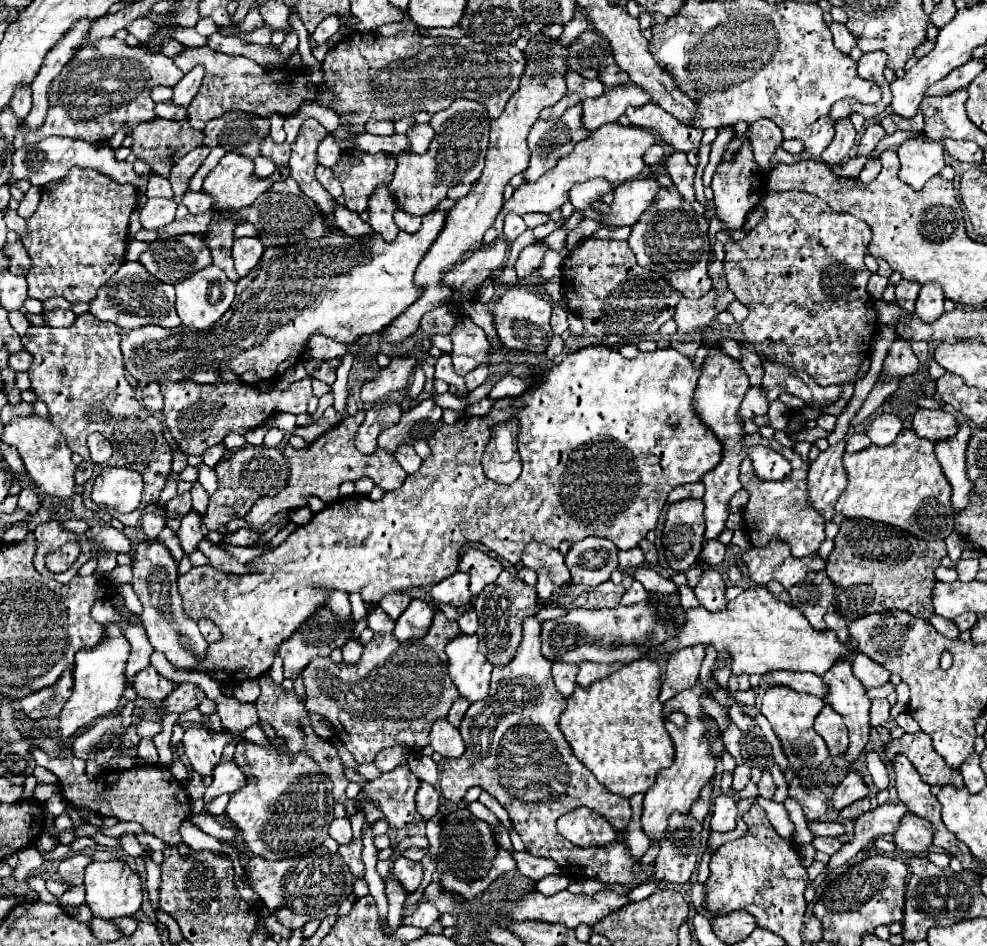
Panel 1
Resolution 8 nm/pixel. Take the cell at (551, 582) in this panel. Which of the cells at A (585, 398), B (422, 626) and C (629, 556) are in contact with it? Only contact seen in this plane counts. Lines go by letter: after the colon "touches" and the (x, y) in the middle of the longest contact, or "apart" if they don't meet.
A: touches (537, 542)
B: apart
C: apart

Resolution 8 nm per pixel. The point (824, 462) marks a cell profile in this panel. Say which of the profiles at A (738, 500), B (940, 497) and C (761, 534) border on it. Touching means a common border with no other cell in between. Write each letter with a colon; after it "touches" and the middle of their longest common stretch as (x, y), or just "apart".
A: apart
B: touches (846, 484)
C: touches (808, 496)

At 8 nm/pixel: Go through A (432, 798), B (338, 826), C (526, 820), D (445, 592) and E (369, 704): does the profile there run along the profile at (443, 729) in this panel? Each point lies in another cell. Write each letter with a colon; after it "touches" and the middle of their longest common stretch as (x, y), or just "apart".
A: apart
B: apart
C: touches (464, 745)
D: apart
E: touches (431, 727)

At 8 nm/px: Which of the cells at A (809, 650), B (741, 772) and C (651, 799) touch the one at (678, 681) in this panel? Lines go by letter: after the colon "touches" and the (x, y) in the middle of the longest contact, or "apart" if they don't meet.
A: touches (688, 646)
B: apart
C: touches (681, 691)

